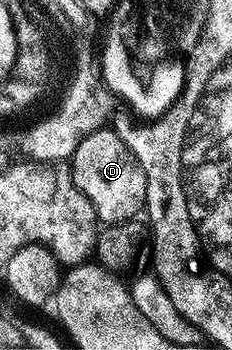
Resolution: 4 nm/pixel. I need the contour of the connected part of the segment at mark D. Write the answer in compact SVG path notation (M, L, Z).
M106 126L87 134L79 146L75 146L71 157L71 171L75 186L95 206L95 214L102 225L122 224L142 215L147 198L147 174L139 166L139 158L114 132Z

